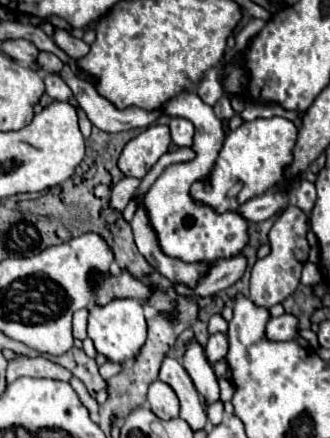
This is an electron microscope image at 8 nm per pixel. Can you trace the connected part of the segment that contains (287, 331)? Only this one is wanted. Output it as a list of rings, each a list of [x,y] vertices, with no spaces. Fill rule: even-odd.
[[[290,313],[272,317],[266,325],[266,337],[270,341],[296,341],[298,339],[298,319]]]

